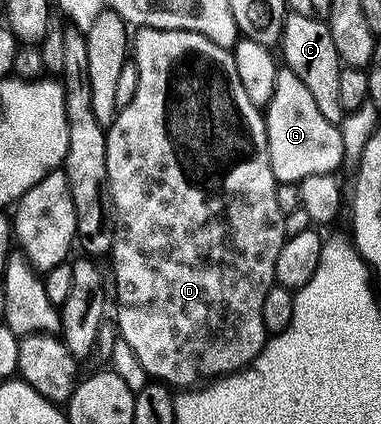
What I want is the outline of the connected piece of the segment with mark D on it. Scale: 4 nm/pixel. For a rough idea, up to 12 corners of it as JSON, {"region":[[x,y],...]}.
{"region":[[142,27],[107,131],[117,327],[265,351],[287,216],[232,51]]}

